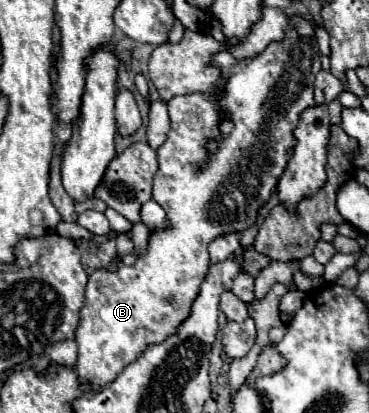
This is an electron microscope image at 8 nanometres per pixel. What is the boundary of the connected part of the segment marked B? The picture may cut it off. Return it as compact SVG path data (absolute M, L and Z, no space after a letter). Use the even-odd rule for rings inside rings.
M292 17L284 41L270 43L262 55L240 63L226 79L224 87L212 87L204 93L178 95L168 101L170 133L166 143L158 149L160 169L154 177L152 189L152 199L166 211L168 227L150 233L148 247L134 265L128 267L120 263L116 273L106 269L90 273L86 301L74 333L78 345L78 361L74 369L82 385L98 385L98 389L104 389L126 365L136 361L148 345L168 339L188 319L192 301L198 297L200 285L210 267L210 241L220 235L250 229L258 219L260 207L276 189L280 173L284 173L288 157L292 157L292 149L296 145L292 129L296 129L300 113L314 105L314 77L320 69L322 65L314 25L306 23L302 17ZM224 119L232 119L234 123L228 137L222 137L218 129ZM212 139L218 141L220 147L214 153L206 153L206 141Z

